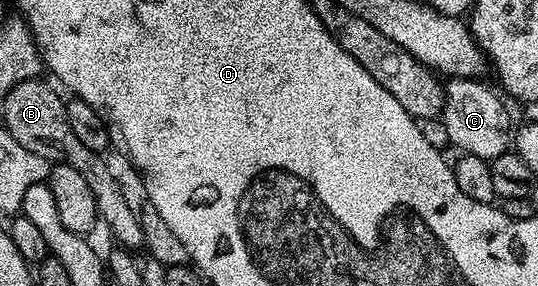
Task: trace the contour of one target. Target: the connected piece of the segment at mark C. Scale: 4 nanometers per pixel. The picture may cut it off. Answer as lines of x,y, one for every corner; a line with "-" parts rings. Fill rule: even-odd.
479,79
446,80
441,118
450,146
454,149
456,147
456,152
490,161
501,157
501,153
509,149
513,139
511,115
503,104
504,96
494,86
492,87
486,87

